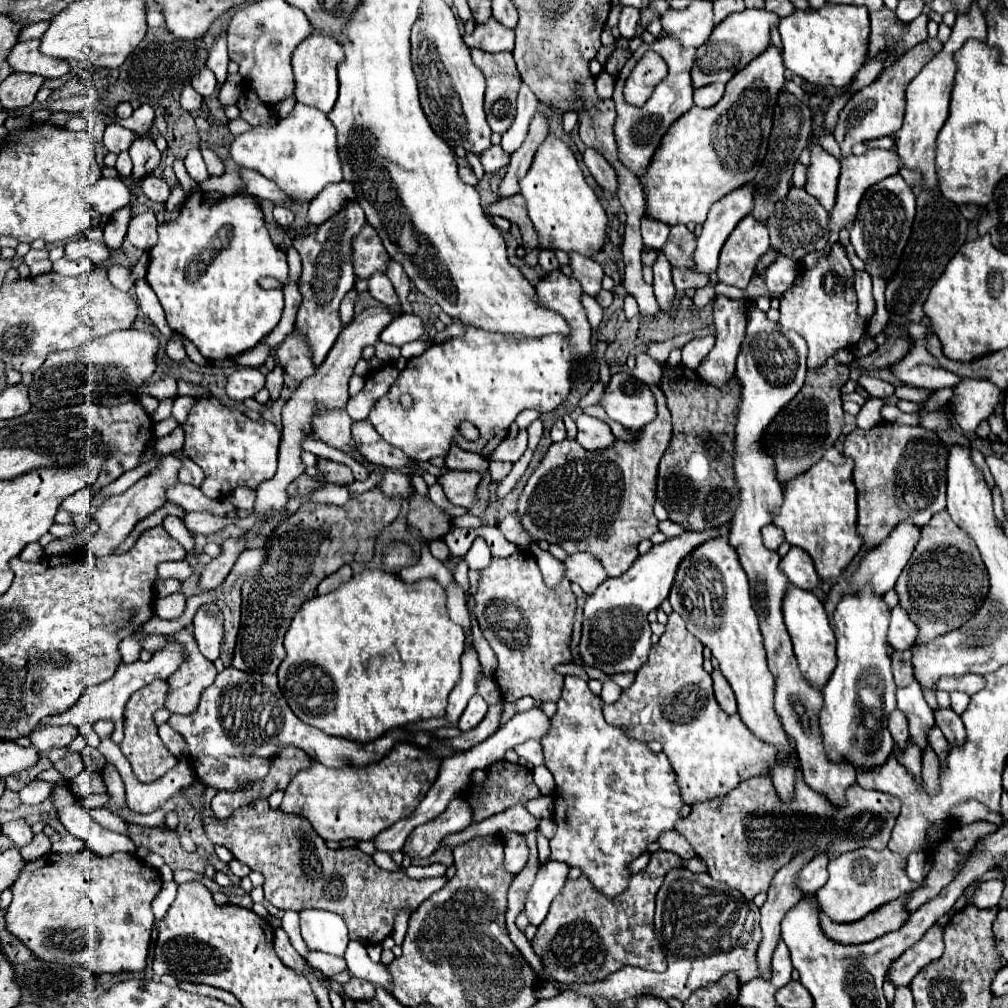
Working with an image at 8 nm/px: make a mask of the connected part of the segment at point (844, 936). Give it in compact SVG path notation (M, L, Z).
M889 902L883 906L883 910L875 910L875 914L869 914L863 918L863 922L853 924L835 924L827 914L819 912L825 936L837 944L863 944L877 940L889 932L899 930L907 918L909 914L903 910L903 902Z

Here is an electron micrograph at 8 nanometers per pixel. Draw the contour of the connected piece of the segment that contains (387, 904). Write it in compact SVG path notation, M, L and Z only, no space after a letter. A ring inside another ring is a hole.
M259 798L247 806L237 808L229 818L219 820L215 816L203 816L203 828L207 838L213 844L225 846L237 860L247 864L251 870L257 870L265 876L265 900L269 900L273 906L281 910L331 910L339 914L349 928L349 938L359 940L361 944L379 944L383 942L391 932L395 924L395 916L399 912L407 912L409 916L421 906L423 900L427 900L433 892L437 892L445 878L427 878L427 880L411 880L405 876L405 872L387 872L379 868L371 856L363 854L359 848L337 848L331 850L325 840L315 832L315 828L309 824L307 818L301 818L299 814L287 814L283 810L273 810L269 806L267 798Z

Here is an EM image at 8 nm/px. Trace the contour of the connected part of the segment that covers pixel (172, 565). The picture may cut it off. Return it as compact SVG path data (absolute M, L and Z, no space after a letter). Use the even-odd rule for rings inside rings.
M181 560L181 562L163 562L157 566L157 580L167 580L167 578L175 578L175 580L187 580L191 576L193 568Z

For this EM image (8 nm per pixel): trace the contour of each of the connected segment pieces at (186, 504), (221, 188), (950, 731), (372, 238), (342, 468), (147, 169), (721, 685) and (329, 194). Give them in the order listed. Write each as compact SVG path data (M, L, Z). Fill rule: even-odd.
M175 482L173 486L167 488L167 502L183 508L185 512L211 512L217 516L225 516L227 512L233 510L233 506L229 504L229 500L211 500L207 498L197 486L191 484L183 484L183 482Z
M235 170L235 172L225 172L225 174L219 176L219 178L211 176L211 178L209 178L207 182L203 182L203 186L201 186L203 192L215 190L215 192L221 192L221 194L225 194L225 196L233 194L237 188L239 188L239 172L237 172L237 170Z
M937 708L935 710L935 724L943 730L949 742L963 742L963 722L951 708Z
M363 226L359 238L355 238L355 274L367 278L375 270L387 270L389 254L383 250L379 236L371 226Z
M319 458L317 468L325 474L325 482L335 482L335 484L351 484L355 481L351 470L345 464L339 464L335 460Z
M151 132L135 134L135 142L131 144L129 154L133 160L133 176L131 176L133 182L143 178L145 174L151 174L161 160L161 152L157 150L157 146L153 142Z
M715 668L711 672L711 676L713 676L713 688L715 688L715 698L717 698L719 706L727 714L735 714L735 694L733 694L729 682L723 678L723 674L721 674L719 668Z
M339 182L335 186L327 186L327 190L323 190L323 194L315 198L315 202L311 202L309 212L307 212L307 218L309 218L307 222L311 226L323 224L327 218L331 218L333 214L337 214L343 208L343 202L347 202L347 198L351 198L351 202L355 200L351 184Z

